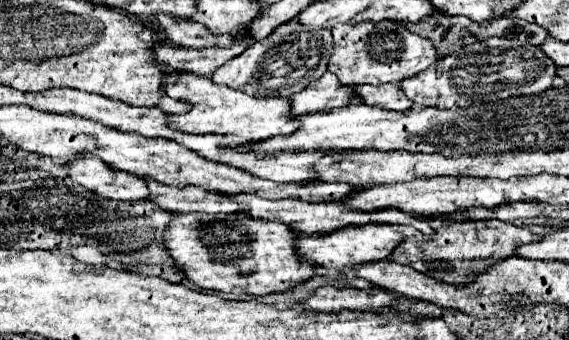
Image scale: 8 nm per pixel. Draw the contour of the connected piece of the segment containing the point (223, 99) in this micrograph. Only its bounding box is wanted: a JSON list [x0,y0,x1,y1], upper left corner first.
[164,73,298,141]

